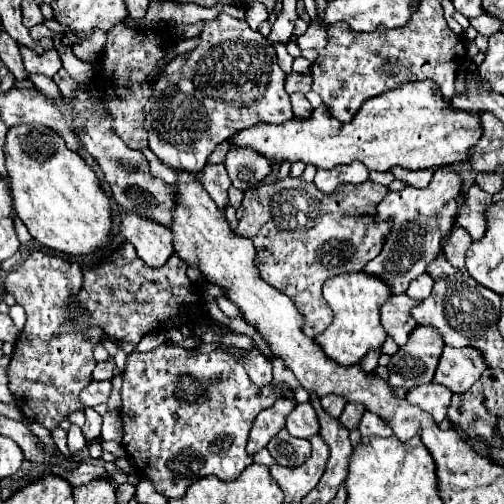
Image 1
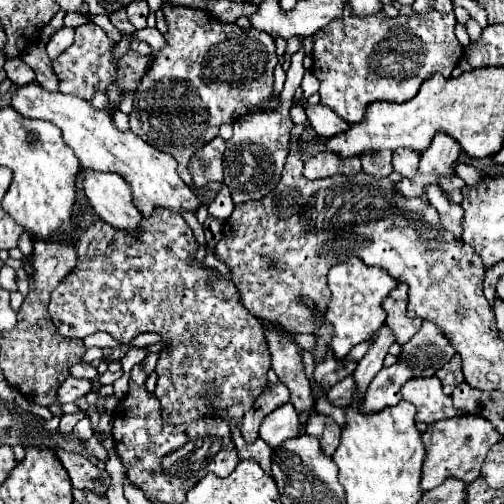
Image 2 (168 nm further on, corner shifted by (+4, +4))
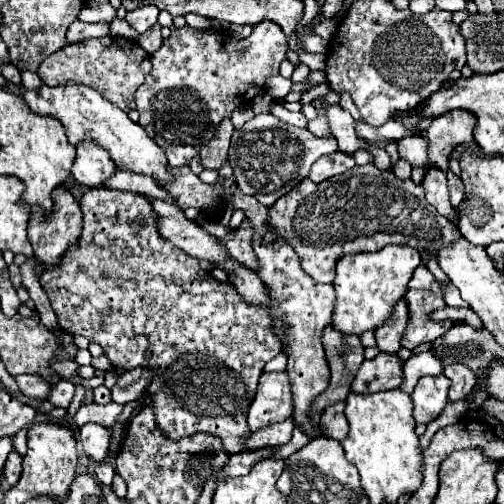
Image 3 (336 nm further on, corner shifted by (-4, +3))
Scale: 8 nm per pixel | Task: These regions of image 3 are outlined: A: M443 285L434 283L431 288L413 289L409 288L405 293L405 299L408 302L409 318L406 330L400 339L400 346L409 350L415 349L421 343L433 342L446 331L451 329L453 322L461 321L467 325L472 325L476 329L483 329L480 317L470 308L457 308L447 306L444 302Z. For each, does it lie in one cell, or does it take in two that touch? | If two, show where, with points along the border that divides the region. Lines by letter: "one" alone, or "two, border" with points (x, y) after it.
A: two, border (447, 306), (440, 307), (431, 316), (434, 319), (447, 318), (453, 321)

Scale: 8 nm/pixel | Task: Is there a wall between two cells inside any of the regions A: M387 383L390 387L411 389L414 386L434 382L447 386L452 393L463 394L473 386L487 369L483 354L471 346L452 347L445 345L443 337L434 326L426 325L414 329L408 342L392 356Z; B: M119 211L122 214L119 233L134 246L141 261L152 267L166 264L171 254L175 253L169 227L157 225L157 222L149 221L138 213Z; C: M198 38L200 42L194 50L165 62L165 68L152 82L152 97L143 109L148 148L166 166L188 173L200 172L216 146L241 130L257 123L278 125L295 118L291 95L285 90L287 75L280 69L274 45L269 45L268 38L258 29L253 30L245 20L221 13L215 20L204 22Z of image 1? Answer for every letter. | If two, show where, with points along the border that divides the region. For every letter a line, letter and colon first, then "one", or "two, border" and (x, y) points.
A: two, border (445, 345), (438, 358), (438, 363), (433, 373), (433, 380)
B: one
C: one

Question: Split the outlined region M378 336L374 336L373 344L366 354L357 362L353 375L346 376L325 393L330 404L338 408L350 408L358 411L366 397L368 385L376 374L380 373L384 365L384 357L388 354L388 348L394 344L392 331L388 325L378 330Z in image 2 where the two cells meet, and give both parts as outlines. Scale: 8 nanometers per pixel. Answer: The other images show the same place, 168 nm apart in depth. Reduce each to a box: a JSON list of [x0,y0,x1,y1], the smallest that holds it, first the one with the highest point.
[[349,325,394,411],[325,375,353,408]]

